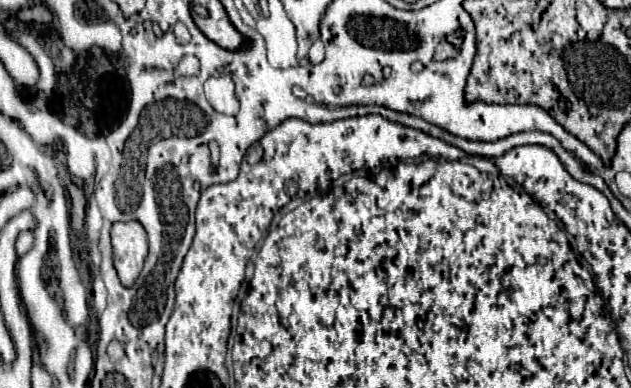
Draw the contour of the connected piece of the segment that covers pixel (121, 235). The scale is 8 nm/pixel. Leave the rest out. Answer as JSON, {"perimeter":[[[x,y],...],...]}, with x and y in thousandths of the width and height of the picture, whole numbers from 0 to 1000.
{"perimeter":[[[187,570],[177,580],[177,642],[187,714],[206,740],[225,698],[235,652],[231,590],[219,570]]]}

